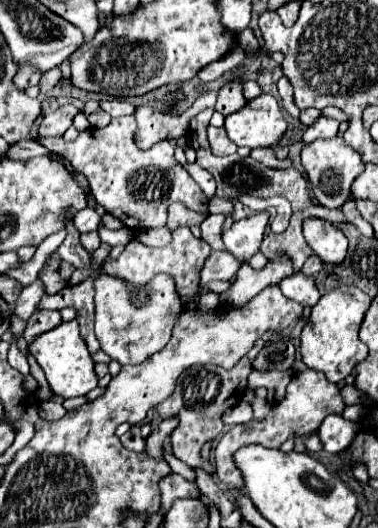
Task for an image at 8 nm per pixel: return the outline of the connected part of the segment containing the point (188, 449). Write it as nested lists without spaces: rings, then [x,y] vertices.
[[[241,359],[231,371],[225,371],[221,367],[217,369],[187,369],[179,379],[177,379],[177,387],[173,391],[173,395],[157,405],[157,413],[163,419],[171,419],[175,417],[179,421],[179,425],[173,429],[171,433],[171,445],[173,445],[173,455],[177,459],[181,459],[183,463],[191,465],[191,467],[201,467],[203,469],[203,461],[199,457],[201,445],[207,439],[217,437],[223,431],[223,421],[221,415],[231,409],[233,405],[241,403],[245,391],[247,391],[247,375],[251,371],[251,363],[249,359]]]

